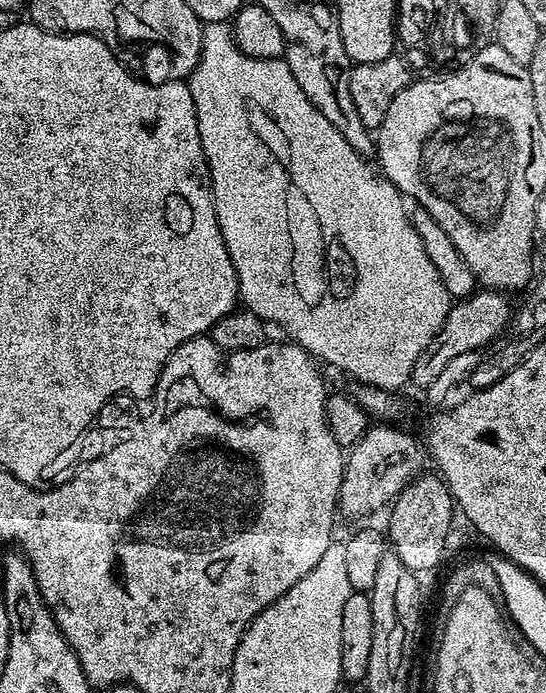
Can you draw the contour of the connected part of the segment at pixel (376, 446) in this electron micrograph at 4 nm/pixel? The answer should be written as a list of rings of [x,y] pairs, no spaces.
[[[372,426],[353,444],[344,462],[338,512],[344,516],[368,516],[379,508],[387,509],[412,479],[421,475],[426,448],[419,439],[396,426]]]

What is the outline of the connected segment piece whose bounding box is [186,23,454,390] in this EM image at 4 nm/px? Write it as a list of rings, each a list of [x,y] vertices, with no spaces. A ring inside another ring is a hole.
[[[227,23],[204,24],[202,54],[198,58],[198,66],[187,77],[186,83],[194,98],[198,134],[212,179],[218,226],[222,230],[226,250],[234,262],[240,287],[238,296],[243,307],[269,325],[277,324],[288,335],[285,337],[291,343],[305,348],[308,355],[317,361],[325,360],[330,367],[353,376],[356,384],[400,390],[404,383],[407,385],[411,381],[414,362],[418,362],[426,346],[430,346],[454,303],[454,297],[446,290],[446,286],[442,286],[442,278],[438,278],[438,270],[434,270],[434,262],[430,262],[426,250],[422,250],[422,238],[418,238],[414,230],[409,209],[404,209],[405,197],[365,157],[356,153],[354,146],[350,146],[350,142],[346,142],[346,138],[342,138],[334,126],[330,126],[330,121],[318,111],[318,106],[314,106],[314,102],[302,94],[302,86],[298,86],[294,74],[290,74],[290,66],[286,61],[282,58],[250,58],[232,39],[232,29]]]

